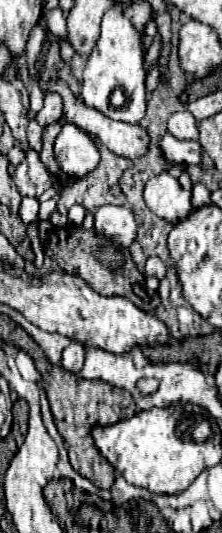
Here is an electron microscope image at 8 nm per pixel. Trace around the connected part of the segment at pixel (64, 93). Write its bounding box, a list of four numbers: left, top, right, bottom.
[39,78,149,158]

